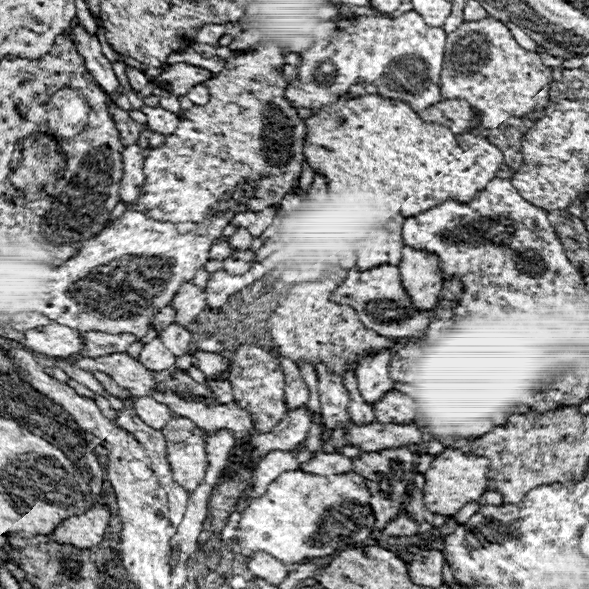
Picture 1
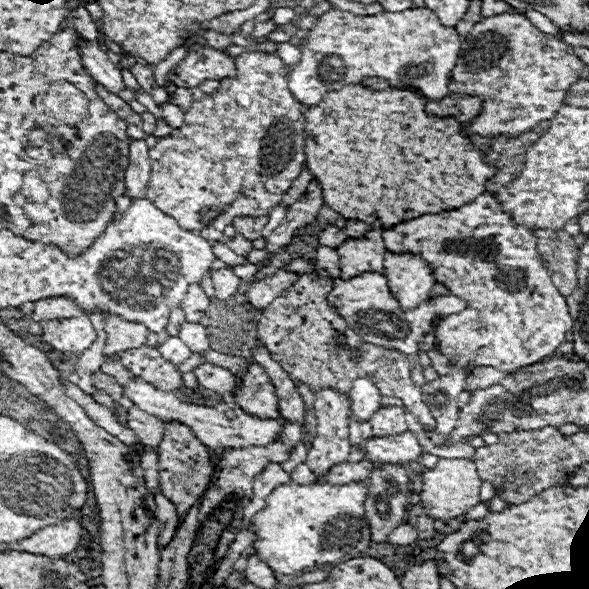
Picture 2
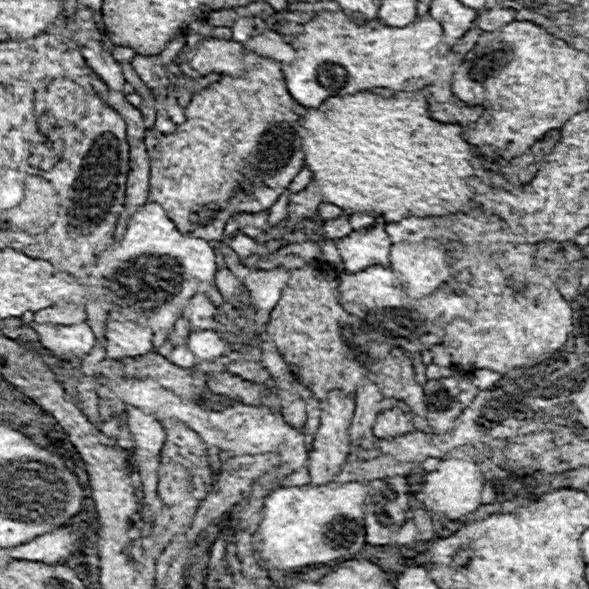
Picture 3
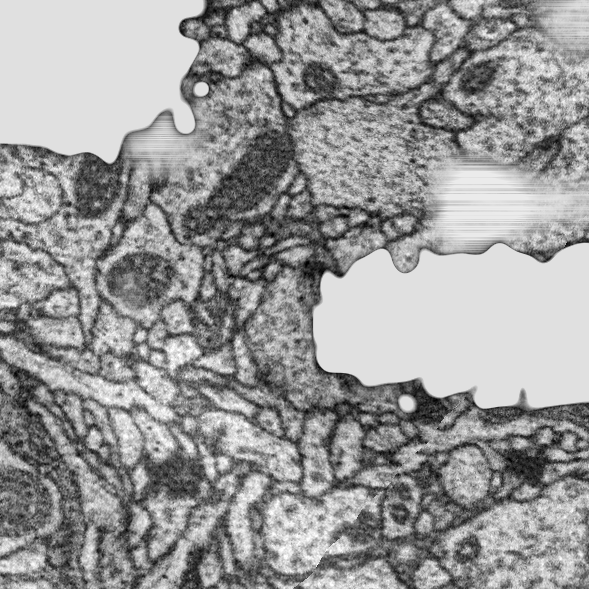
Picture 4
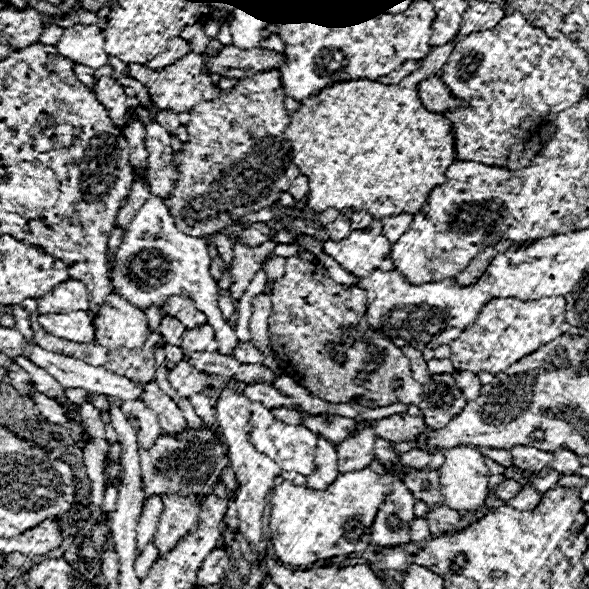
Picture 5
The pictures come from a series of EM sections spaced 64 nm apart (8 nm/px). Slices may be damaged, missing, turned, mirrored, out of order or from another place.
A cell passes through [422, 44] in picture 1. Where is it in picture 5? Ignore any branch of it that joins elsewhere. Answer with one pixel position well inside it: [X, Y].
[324, 45]

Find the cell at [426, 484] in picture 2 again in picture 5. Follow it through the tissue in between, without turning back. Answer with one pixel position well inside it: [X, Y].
[465, 479]

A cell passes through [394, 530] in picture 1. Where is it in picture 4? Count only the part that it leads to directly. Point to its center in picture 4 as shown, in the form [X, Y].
[425, 524]

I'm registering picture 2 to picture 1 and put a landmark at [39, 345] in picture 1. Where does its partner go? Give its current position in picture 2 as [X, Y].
[60, 341]

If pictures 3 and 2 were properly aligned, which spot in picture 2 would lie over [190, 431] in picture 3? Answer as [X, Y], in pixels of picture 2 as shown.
[185, 425]

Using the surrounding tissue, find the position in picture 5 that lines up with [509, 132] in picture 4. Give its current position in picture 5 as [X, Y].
[502, 117]

